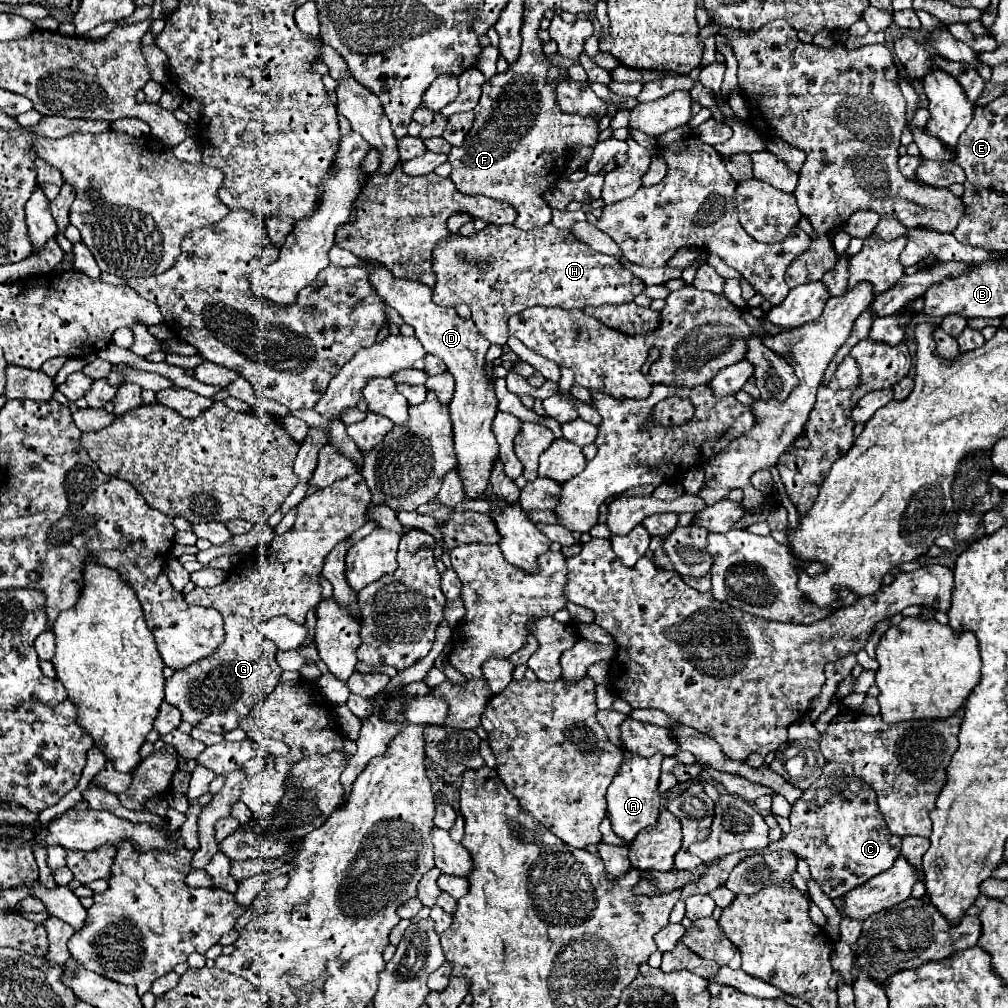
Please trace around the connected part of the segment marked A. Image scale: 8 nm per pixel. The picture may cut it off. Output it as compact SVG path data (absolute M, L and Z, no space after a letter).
M658 753L652 755L652 757L638 757L638 755L624 757L622 765L618 767L614 781L608 787L606 801L608 801L608 815L610 815L610 821L612 821L612 829L614 829L616 835L620 835L628 843L644 827L656 825L658 807L660 807L658 779L660 779L662 759L664 759L664 755L658 755Z

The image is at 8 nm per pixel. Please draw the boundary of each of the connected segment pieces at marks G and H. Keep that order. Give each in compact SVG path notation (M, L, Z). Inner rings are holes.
M352 473L324 489L318 489L310 497L296 505L296 523L290 531L274 537L270 545L252 561L250 573L246 573L246 561L232 567L224 583L216 587L196 587L186 595L190 605L202 605L218 609L224 617L224 645L212 655L192 663L186 669L176 671L166 681L166 701L180 709L182 721L190 725L226 733L238 727L250 709L266 699L280 683L282 669L276 661L276 645L264 641L258 633L258 625L264 619L286 615L294 623L304 623L306 613L312 605L322 599L322 567L326 555L340 543L346 541L354 531L368 523L368 507L372 493L360 473Z
M552 223L522 231L514 225L486 225L472 237L452 233L448 239L440 239L432 255L432 269L436 273L436 285L432 289L434 303L454 307L456 303L466 303L472 311L472 321L478 331L496 345L506 345L508 339L508 319L522 309L536 305L564 307L564 309L584 309L588 305L620 305L632 301L644 291L644 281L634 277L628 269L620 265L616 257L598 253L586 243L578 241L568 229L556 229Z

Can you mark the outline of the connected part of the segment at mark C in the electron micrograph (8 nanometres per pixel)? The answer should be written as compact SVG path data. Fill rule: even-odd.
M826 763L820 779L792 805L790 823L792 829L784 841L770 842L763 851L746 850L740 855L728 855L712 865L706 865L706 871L698 879L684 885L682 899L696 893L710 893L716 885L724 885L734 865L738 865L744 857L768 855L784 849L794 851L798 859L806 861L820 889L830 899L836 899L844 895L844 891L850 891L852 887L858 887L874 875L890 869L900 855L900 837L888 831L876 807L876 793L870 787L864 787L846 763Z

